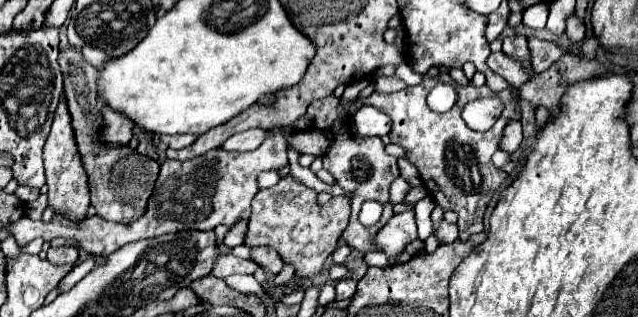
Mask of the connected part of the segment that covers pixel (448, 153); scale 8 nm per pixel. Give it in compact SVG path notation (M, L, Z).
M441 72L441 77L431 78L431 86L407 86L405 90L393 92L393 94L375 92L369 98L355 98L349 104L341 104L341 98L327 96L323 100L311 102L311 106L307 108L307 114L299 122L299 128L283 126L283 130L285 132L331 130L337 120L349 120L363 106L375 106L381 112L393 116L393 130L389 134L391 142L409 150L407 160L419 170L421 182L427 188L427 192L431 194L431 198L435 200L435 204L441 208L455 210L459 214L459 222L457 222L459 240L465 242L465 240L469 240L471 234L483 232L483 212L485 212L489 200L493 198L493 194L507 180L507 174L493 166L491 156L497 150L497 144L501 140L505 124L511 120L521 120L521 110L517 106L517 98L513 96L511 88L505 88L505 90L497 92L497 96L501 96L501 100L505 104L505 114L501 114L501 118L495 122L493 128L489 128L489 132L475 132L463 122L461 110L469 100L477 100L481 96L491 96L495 92L489 86L483 86L483 88L475 88L473 84L455 86L459 92L459 102L455 104L455 108L451 108L445 114L435 114L429 110L425 96L438 81L453 82L449 74Z

